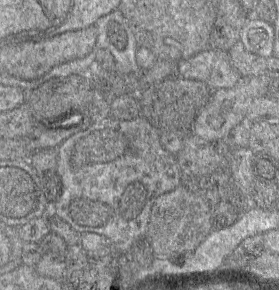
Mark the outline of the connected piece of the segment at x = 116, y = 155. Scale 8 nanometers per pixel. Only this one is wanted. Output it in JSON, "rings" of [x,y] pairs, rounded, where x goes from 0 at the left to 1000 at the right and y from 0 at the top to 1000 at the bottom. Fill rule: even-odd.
{"rings":[[[513,400],[477,414],[391,407],[358,424],[330,424],[204,510],[204,603],[219,659],[183,707],[183,741],[201,741],[287,810],[337,803],[380,821],[412,876],[444,876],[473,845],[520,817],[541,714],[581,669],[649,638],[649,586],[631,534],[599,524],[573,493],[573,452]]]}

